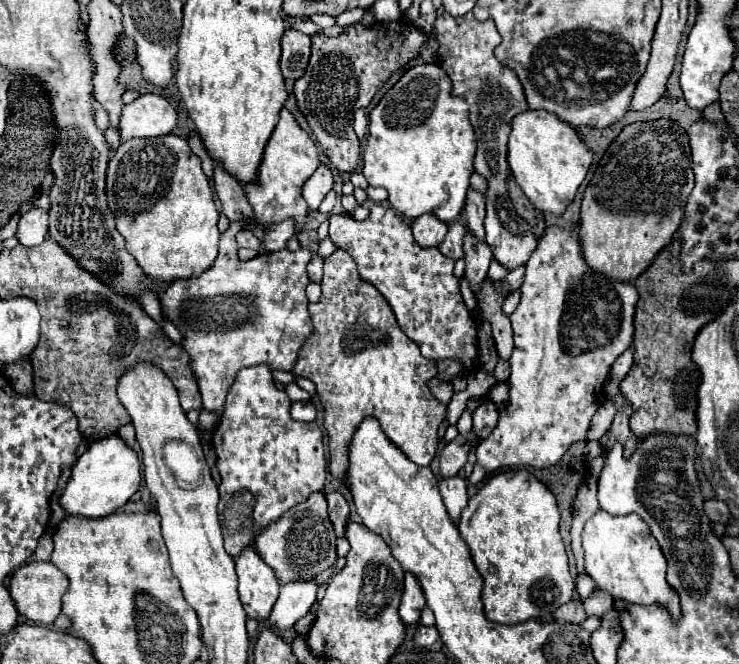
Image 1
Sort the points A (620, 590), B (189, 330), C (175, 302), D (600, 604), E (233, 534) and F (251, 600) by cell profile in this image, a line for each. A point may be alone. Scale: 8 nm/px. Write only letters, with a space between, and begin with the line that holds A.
A
B C
D
E
F

